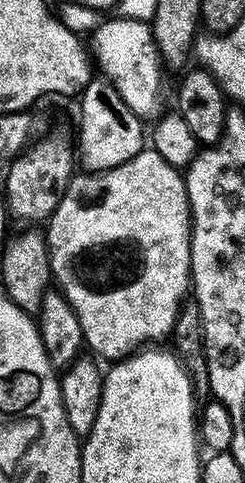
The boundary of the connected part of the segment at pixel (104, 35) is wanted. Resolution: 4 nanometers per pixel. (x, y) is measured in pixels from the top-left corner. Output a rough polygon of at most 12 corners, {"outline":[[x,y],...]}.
{"outline":[[114,16],[88,38],[93,61],[143,120],[163,113],[149,21]]}

